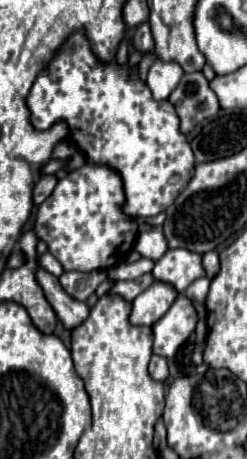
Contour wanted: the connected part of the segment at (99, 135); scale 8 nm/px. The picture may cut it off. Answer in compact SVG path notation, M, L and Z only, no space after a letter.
M82 32L72 34L64 46L58 50L48 68L38 76L30 94L28 108L32 112L32 124L38 130L48 130L54 122L66 120L70 126L70 142L78 144L82 152L86 152L88 162L92 164L108 164L118 170L124 180L126 204L124 212L136 218L150 218L166 210L174 198L184 190L194 174L194 154L180 132L180 120L176 116L174 106L164 100L156 102L148 90L148 86L138 78L138 72L128 72L126 66L118 66L116 62L102 64L90 50L88 40Z

